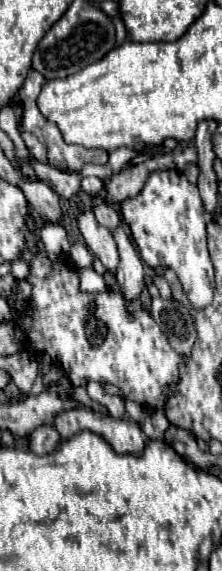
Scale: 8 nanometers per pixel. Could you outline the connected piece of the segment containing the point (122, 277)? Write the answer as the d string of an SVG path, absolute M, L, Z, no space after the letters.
M123 225L115 227L113 231L113 239L119 251L119 267L117 267L117 281L121 287L121 293L125 295L125 299L129 301L129 311L141 307L137 303L137 297L143 289L143 261L137 253L137 247L133 245L131 237L127 235L127 231L123 229Z

